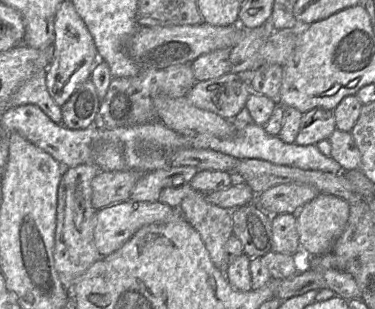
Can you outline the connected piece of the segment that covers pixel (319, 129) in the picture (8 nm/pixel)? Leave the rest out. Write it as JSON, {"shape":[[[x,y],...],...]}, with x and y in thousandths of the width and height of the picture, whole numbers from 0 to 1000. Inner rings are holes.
{"shape":[[[829,353],[805,375],[787,463],[803,472],[843,469],[859,453],[877,450],[893,417],[885,356]]]}

